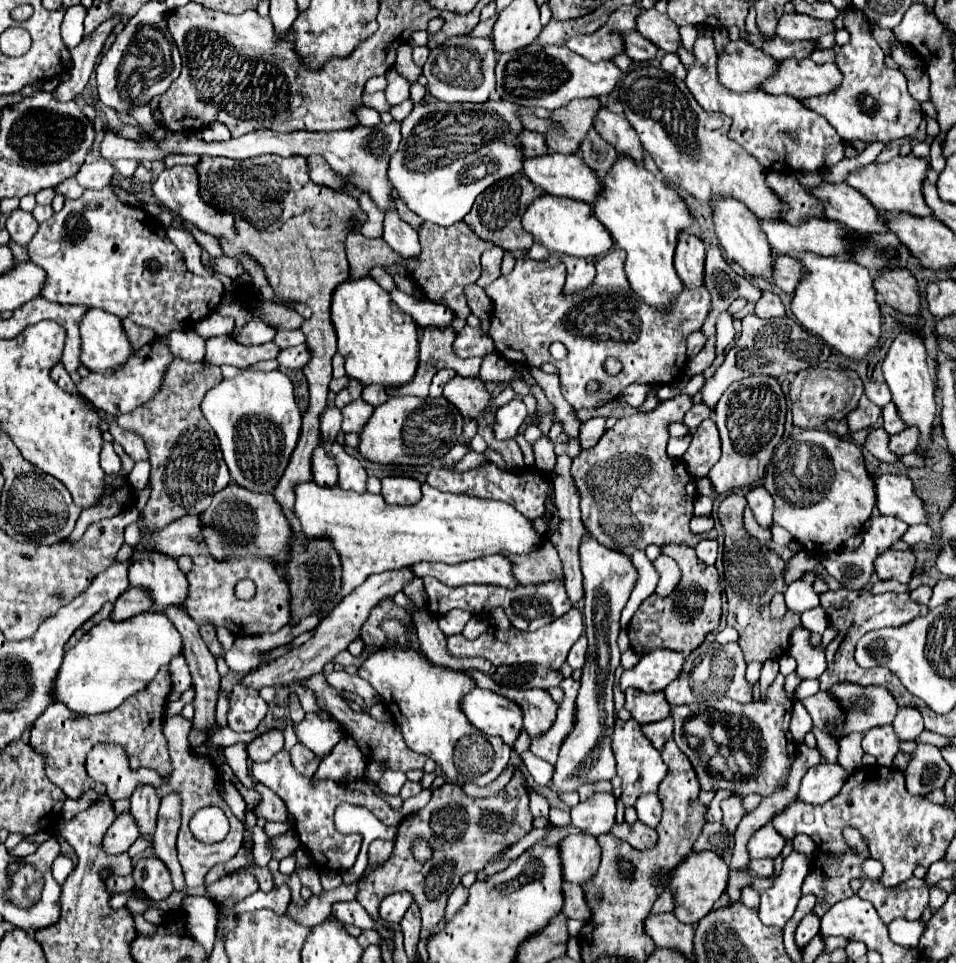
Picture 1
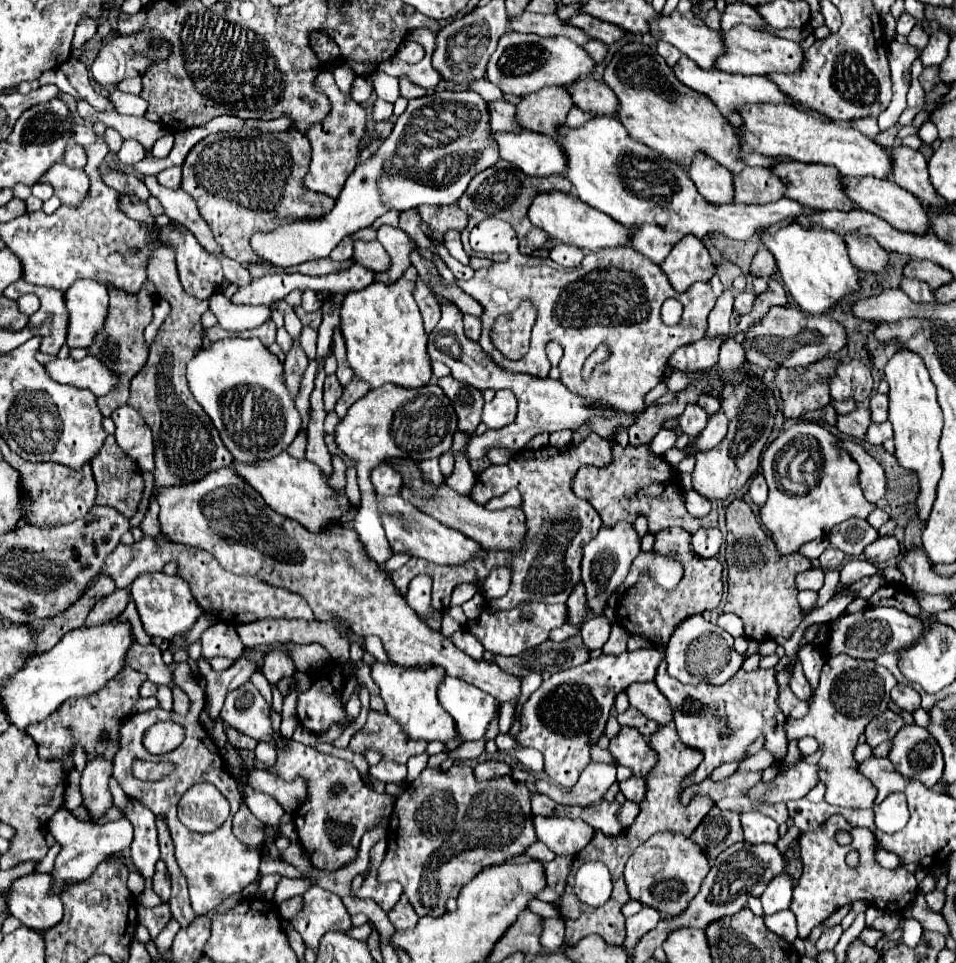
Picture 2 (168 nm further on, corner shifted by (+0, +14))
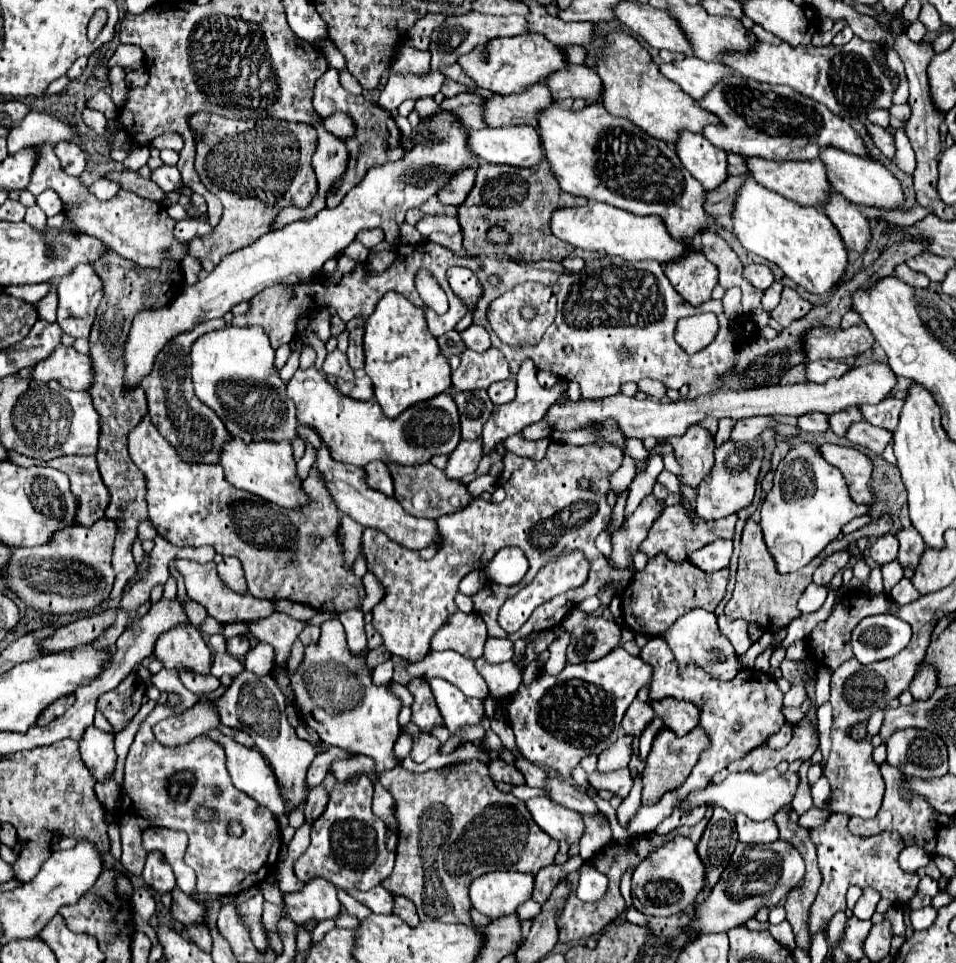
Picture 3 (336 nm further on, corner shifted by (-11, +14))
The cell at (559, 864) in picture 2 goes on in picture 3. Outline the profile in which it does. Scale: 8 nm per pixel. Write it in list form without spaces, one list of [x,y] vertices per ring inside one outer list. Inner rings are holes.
[[[575,856],[575,858],[569,858],[569,860],[567,860],[565,864],[561,864],[561,866],[553,864],[553,866],[545,866],[545,870],[539,870],[539,872],[535,874],[535,886],[533,886],[533,896],[531,896],[531,900],[543,904],[545,898],[549,898],[553,886],[555,886],[561,878],[565,878],[567,874],[579,870],[581,864],[583,864],[581,858]]]

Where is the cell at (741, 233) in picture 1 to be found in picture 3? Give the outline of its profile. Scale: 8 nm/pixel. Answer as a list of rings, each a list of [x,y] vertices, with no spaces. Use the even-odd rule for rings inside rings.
[[[681,130],[675,142],[681,164],[701,182],[705,190],[713,190],[727,178],[727,154],[705,142],[701,134]]]

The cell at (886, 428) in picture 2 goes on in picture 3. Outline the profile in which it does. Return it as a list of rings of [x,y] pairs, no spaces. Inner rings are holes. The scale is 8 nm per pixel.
[[[861,420],[861,422],[853,422],[847,428],[845,438],[849,442],[859,444],[863,448],[869,448],[873,452],[873,450],[885,450],[885,446],[891,442],[893,434],[889,434],[889,430],[881,430],[881,428],[869,426],[865,420]]]

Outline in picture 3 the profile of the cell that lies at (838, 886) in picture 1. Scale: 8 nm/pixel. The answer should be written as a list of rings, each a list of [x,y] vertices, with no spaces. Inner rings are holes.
[[[831,814],[823,826],[811,830],[811,838],[817,846],[819,872],[823,878],[809,918],[811,934],[815,934],[819,928],[827,928],[833,914],[845,912],[845,894],[847,888],[853,884],[857,884],[859,888],[875,888],[881,894],[881,898],[891,900],[895,906],[909,904],[909,900],[917,892],[919,876],[903,872],[897,862],[899,852],[905,848],[901,834],[881,832],[869,838],[861,838],[849,832],[847,822],[849,822],[847,814]]]

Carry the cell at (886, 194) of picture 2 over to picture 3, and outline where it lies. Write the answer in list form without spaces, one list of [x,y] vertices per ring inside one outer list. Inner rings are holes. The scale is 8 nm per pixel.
[[[825,146],[819,150],[819,158],[827,168],[827,180],[835,192],[845,196],[849,202],[857,206],[875,206],[875,208],[899,208],[905,200],[901,192],[899,180],[877,160],[867,156],[855,156],[849,152],[843,152],[833,146]]]

